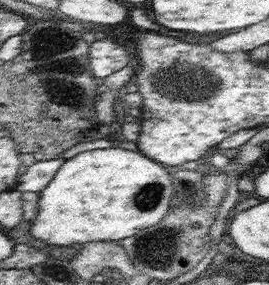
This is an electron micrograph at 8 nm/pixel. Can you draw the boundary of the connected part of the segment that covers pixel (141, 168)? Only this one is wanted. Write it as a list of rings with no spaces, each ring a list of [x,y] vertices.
[[[117,146],[97,148],[81,152],[65,160],[55,174],[55,180],[40,192],[37,216],[31,224],[31,234],[41,240],[41,244],[71,246],[73,242],[85,244],[98,240],[121,240],[137,234],[143,228],[155,226],[171,210],[173,186],[171,176],[165,166],[139,151],[125,150]]]

